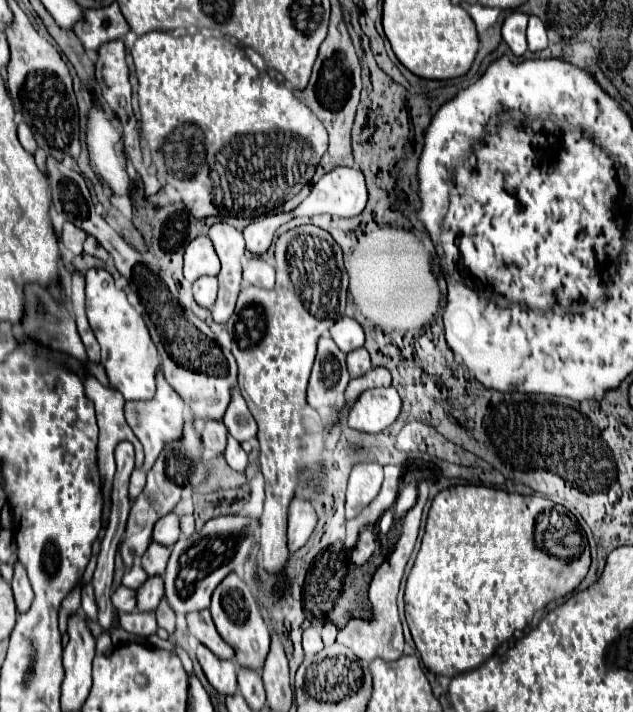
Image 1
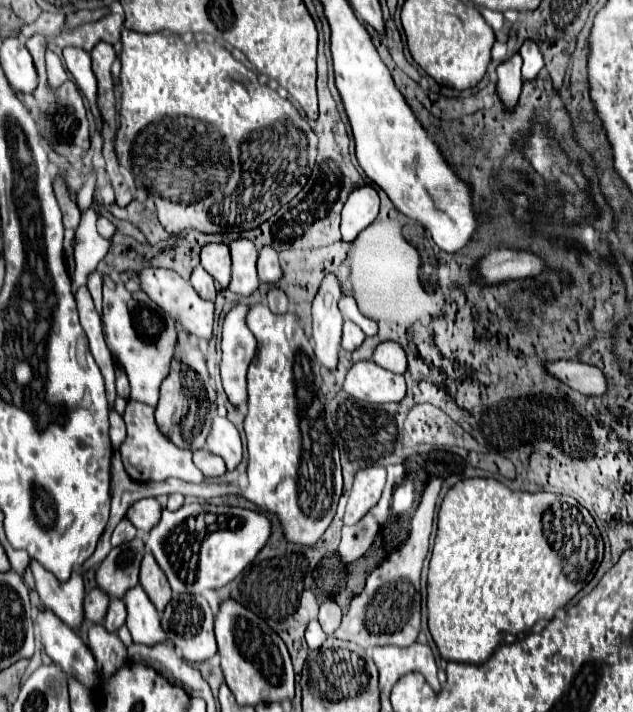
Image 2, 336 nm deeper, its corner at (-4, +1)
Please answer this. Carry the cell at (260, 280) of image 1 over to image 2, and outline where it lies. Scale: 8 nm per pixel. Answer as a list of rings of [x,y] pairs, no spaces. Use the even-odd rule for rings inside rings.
[[[273,287],[273,289],[267,293],[267,307],[269,307],[273,313],[277,313],[277,315],[285,315],[285,313],[289,311],[287,295],[285,295],[281,289]]]

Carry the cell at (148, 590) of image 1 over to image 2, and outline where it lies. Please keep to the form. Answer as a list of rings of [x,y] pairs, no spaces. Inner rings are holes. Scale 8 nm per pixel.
[[[111,599],[111,601],[109,601],[109,609],[107,609],[107,613],[105,613],[103,627],[105,627],[109,633],[115,633],[115,631],[125,623],[125,617],[127,617],[125,603],[123,603],[121,599]]]

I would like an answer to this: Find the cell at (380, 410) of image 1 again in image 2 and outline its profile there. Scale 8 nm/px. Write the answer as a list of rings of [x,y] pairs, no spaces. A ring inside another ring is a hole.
[[[357,361],[347,373],[343,389],[349,395],[367,403],[399,403],[405,397],[405,379],[403,375],[395,375],[387,369],[381,369],[375,361]]]

